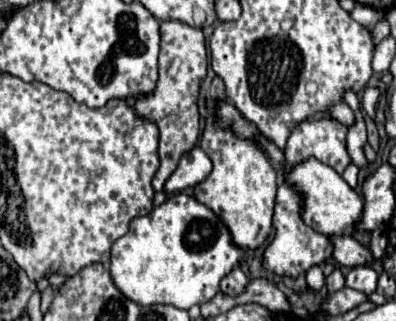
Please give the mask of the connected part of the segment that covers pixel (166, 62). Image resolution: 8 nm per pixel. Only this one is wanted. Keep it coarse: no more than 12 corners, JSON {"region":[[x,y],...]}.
{"region":[[160,23],[160,77],[136,115],[160,131],[162,191],[200,135],[202,29]]}

